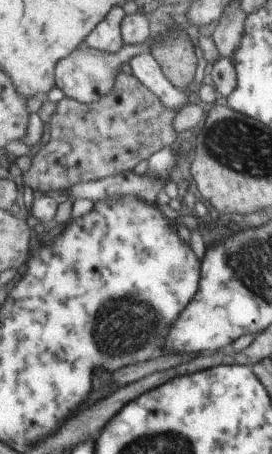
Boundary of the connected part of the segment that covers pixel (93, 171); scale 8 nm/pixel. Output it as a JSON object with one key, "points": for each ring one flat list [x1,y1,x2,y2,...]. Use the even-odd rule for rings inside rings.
{"points":[[120,73,112,92,96,102,74,102,74,98,64,96,55,104,55,112,48,122,49,131,38,152,31,158,27,171,22,173,22,185,27,185,34,192,65,197,67,192,81,182,94,182,100,178,112,178,114,174,128,174,138,170,142,162,148,162,151,154,173,145,176,130,172,128,172,118,177,110,168,110,162,106,154,91,151,91,134,75]]}

